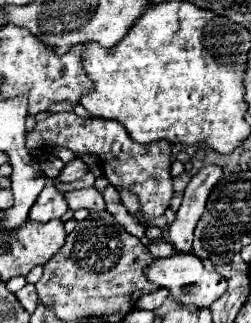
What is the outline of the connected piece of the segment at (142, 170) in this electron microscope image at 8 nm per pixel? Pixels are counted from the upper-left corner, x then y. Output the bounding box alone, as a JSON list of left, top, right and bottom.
[32,113,174,227]

